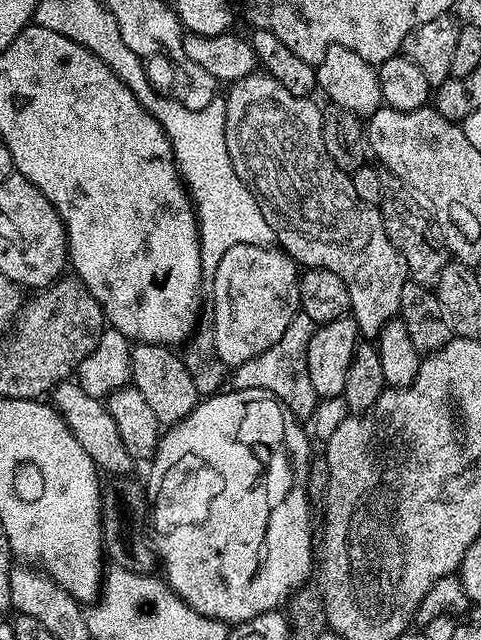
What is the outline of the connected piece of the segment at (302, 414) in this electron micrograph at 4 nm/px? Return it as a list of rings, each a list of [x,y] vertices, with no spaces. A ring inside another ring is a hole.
[[[297,313],[293,321],[289,321],[289,329],[281,336],[281,341],[265,353],[250,359],[240,367],[234,368],[234,386],[238,389],[265,389],[277,396],[285,406],[295,414],[295,418],[303,421],[314,416],[317,396],[313,385],[309,382],[309,365],[307,364],[307,350],[309,349],[309,337],[313,337],[316,328],[315,322],[302,313]]]

